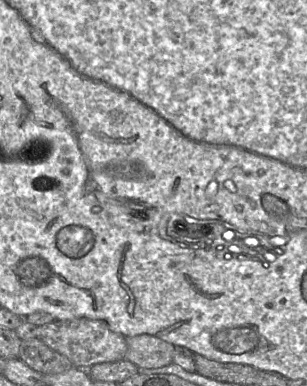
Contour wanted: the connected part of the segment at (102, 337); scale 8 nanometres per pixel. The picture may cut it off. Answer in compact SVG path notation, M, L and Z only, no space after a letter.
M91 319L55 320L38 327L38 338L51 349L67 357L74 367L87 370L93 365L124 359L127 342L106 322Z

